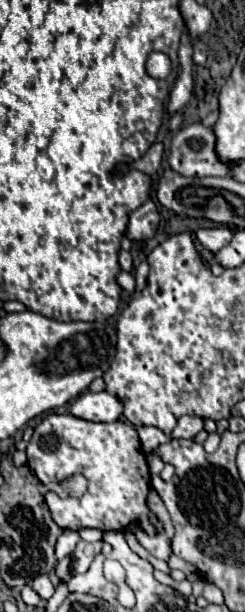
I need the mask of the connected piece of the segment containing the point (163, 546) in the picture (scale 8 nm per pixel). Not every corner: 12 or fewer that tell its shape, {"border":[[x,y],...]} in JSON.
{"border":[[163,506],[163,534],[133,530],[139,544],[155,558],[169,560],[173,524]]}

